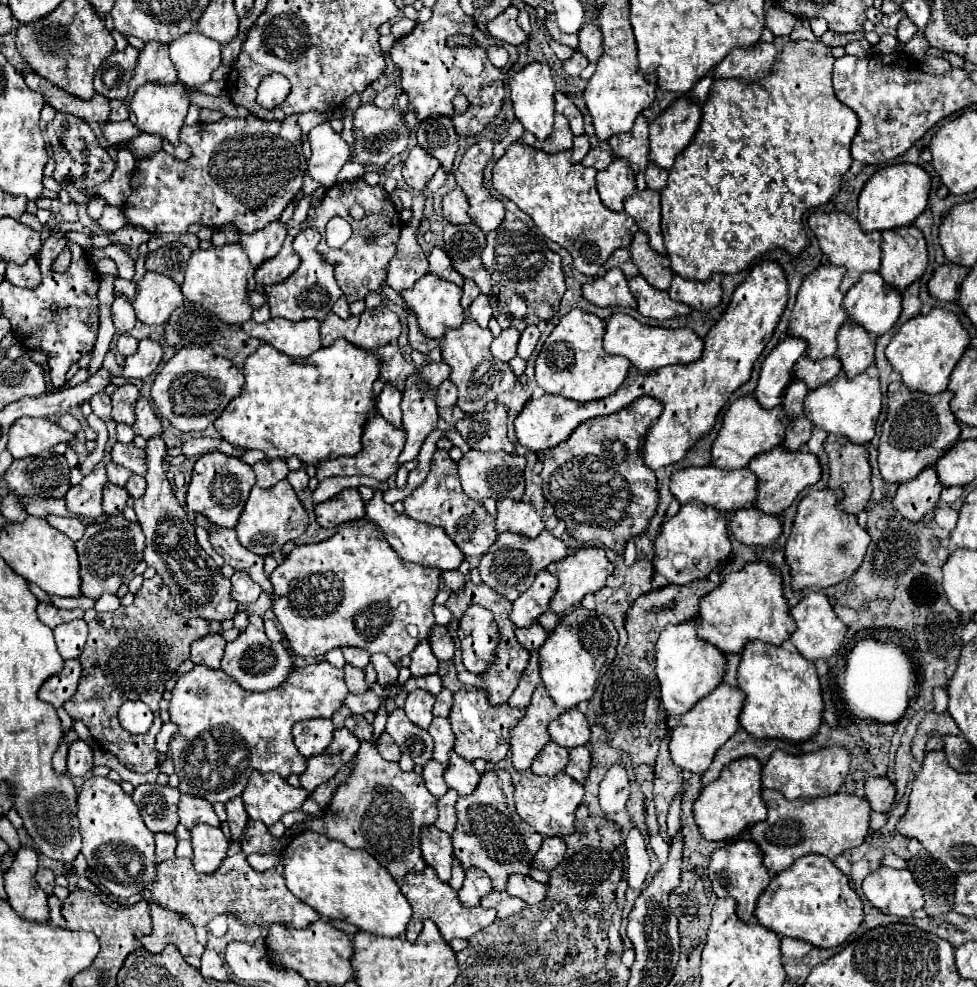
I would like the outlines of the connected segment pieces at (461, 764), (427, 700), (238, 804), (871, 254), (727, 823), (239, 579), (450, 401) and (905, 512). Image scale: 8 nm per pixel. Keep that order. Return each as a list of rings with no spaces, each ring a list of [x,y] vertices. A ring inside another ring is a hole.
[[[452,752],[450,764],[448,764],[446,774],[444,774],[444,780],[460,796],[468,796],[468,794],[472,794],[476,790],[476,786],[480,782],[480,774],[476,772],[472,762],[468,762],[462,756],[458,756],[456,752]]]
[[[416,690],[408,694],[404,712],[412,724],[426,730],[432,722],[432,706],[434,706],[434,696],[428,696],[428,692]]]
[[[242,798],[230,800],[226,804],[226,812],[228,812],[228,824],[230,824],[230,834],[232,834],[232,842],[242,844],[244,840],[244,830],[248,824],[248,812],[244,810]]]
[[[812,212],[808,218],[810,230],[816,234],[822,252],[834,266],[846,266],[846,276],[842,282],[842,292],[846,294],[864,272],[878,272],[880,268],[880,232],[864,232],[856,218],[846,212]]]
[[[744,756],[734,760],[730,766],[724,766],[720,778],[708,784],[700,792],[700,796],[694,802],[694,816],[706,840],[734,838],[742,830],[754,826],[756,822],[762,822],[768,816],[760,792],[762,790],[760,774],[762,774],[762,764],[754,756]]]
[[[234,572],[232,598],[238,604],[250,604],[250,602],[256,602],[258,596],[260,596],[260,586],[246,572]]]
[[[444,380],[440,384],[438,394],[436,394],[436,404],[444,406],[444,408],[450,408],[456,404],[456,386],[450,380]]]
[[[924,468],[918,478],[902,482],[894,496],[894,508],[910,522],[920,522],[928,512],[936,508],[936,502],[942,492],[936,468]]]

